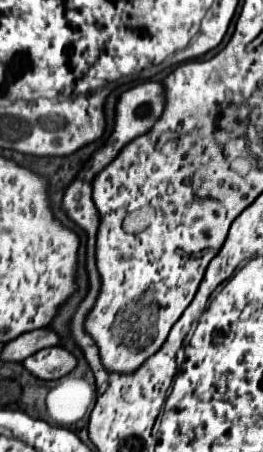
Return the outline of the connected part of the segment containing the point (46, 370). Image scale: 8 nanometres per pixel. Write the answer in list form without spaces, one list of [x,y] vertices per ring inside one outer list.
[[[55,346],[55,348],[45,348],[35,356],[29,356],[23,364],[33,376],[41,380],[59,380],[71,370],[75,370],[77,358],[65,348]]]

